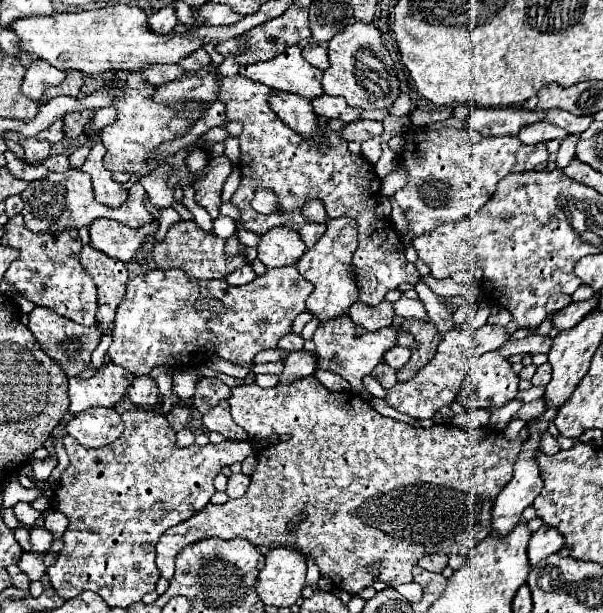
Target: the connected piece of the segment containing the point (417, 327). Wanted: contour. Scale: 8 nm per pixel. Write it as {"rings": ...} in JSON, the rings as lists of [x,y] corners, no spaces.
{"rings":[[[404,320],[400,324],[402,330],[410,332],[416,340],[416,346],[412,348],[412,358],[408,360],[408,364],[404,364],[404,368],[396,370],[398,382],[408,382],[412,380],[412,376],[416,376],[416,372],[420,368],[424,368],[436,354],[436,348],[442,340],[442,334],[436,330],[434,324],[428,322],[418,322],[418,320]]]}

